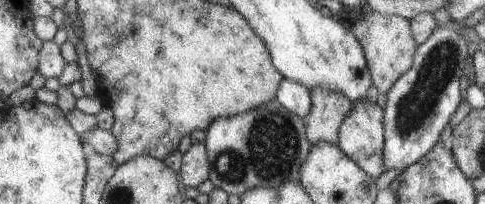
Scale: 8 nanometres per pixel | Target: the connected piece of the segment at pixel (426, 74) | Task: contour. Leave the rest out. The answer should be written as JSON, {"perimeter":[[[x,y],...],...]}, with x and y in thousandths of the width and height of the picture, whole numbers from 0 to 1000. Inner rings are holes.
{"perimeter":[[[926,108],[918,127],[901,113],[897,157],[887,186],[864,221],[860,265],[854,270],[854,314],[827,373],[808,436],[798,451],[796,583],[790,608],[796,623],[794,789],[796,833],[831,828],[845,819],[870,779],[905,691],[913,627],[922,618],[926,578],[951,510],[951,402],[946,392],[913,392],[913,382],[951,382],[963,343],[963,284],[967,284],[967,186],[946,157],[946,123]]]}

